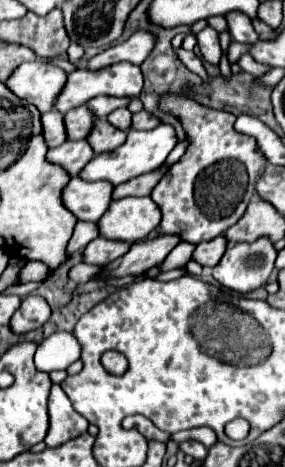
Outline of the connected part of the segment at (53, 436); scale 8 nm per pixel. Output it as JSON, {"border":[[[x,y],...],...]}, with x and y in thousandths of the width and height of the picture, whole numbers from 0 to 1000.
{"border":[[[189,822],[175,835],[168,882],[175,882],[175,921],[168,921],[168,934],[154,946],[175,959],[211,955],[309,921],[309,899],[295,891],[267,887],[239,848],[225,844],[225,835],[204,822]]]}

